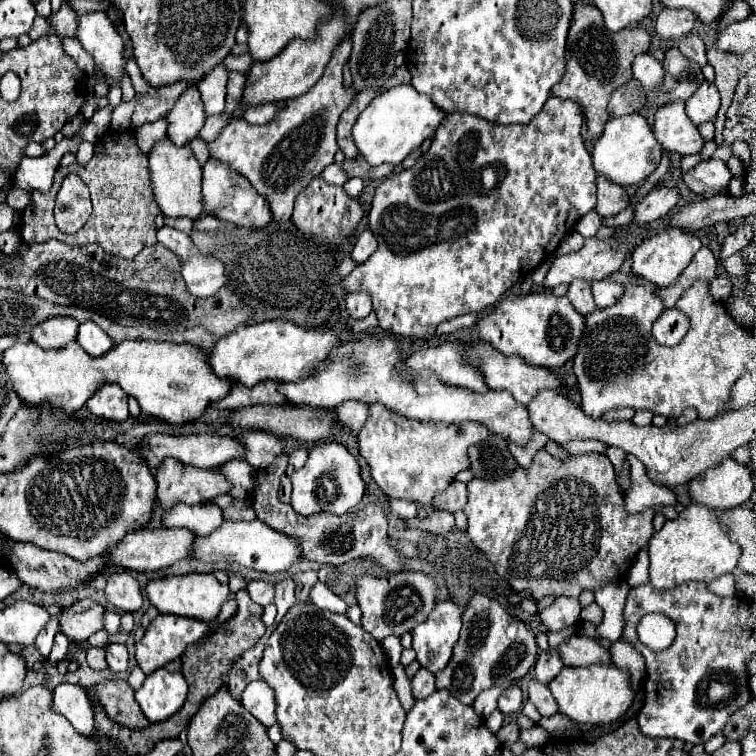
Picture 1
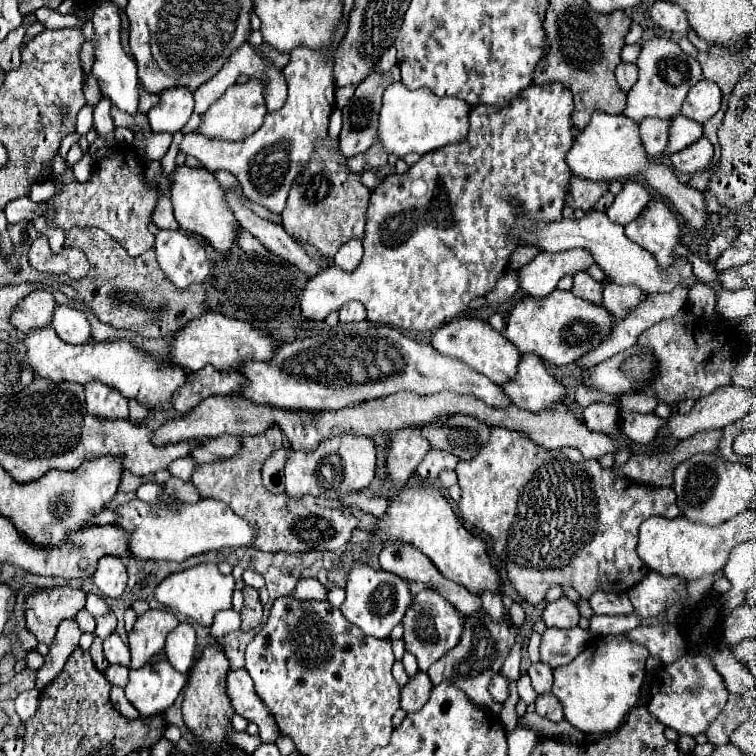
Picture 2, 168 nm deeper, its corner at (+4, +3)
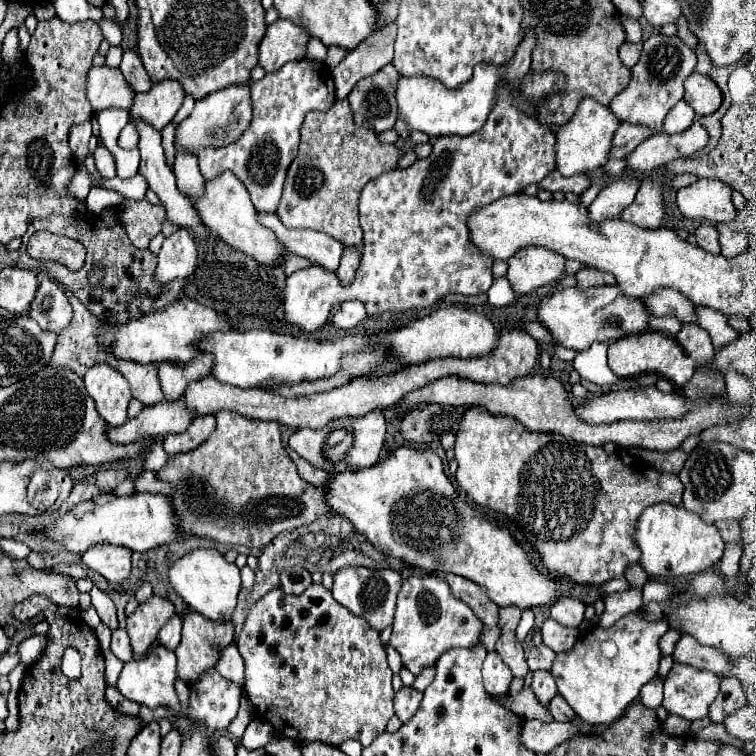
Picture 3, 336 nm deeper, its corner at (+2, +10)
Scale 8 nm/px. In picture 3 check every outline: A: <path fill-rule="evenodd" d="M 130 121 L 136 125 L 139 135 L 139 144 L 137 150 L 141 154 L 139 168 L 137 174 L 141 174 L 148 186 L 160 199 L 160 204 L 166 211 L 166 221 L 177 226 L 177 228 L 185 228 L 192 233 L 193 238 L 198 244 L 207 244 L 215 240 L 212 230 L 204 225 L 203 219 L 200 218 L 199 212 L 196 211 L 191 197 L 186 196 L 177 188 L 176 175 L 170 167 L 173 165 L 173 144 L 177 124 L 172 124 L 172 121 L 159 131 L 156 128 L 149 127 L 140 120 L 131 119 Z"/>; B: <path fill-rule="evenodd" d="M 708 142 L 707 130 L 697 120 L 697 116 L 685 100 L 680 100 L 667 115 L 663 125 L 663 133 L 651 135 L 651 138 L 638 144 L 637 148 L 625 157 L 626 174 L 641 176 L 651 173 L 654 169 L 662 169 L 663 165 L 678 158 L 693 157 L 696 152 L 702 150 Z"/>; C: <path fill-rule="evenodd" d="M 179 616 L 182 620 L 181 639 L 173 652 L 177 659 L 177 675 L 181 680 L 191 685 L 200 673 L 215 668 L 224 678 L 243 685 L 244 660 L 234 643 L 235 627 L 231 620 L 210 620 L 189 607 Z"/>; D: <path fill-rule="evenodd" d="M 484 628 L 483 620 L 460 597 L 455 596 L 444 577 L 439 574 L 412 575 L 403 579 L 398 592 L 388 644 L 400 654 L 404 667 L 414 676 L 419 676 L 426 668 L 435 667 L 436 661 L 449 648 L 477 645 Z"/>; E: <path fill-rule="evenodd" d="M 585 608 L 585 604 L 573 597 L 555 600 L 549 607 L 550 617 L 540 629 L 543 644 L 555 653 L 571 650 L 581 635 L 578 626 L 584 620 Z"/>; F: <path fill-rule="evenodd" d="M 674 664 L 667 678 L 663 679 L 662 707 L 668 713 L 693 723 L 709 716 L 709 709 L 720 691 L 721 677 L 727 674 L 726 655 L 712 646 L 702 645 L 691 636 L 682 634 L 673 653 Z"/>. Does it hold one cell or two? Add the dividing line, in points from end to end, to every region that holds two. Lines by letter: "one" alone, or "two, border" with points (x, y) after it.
A: two, border (160, 131), (163, 156), (169, 168)
B: two, border (696, 120), (682, 131), (663, 133)
C: two, border (233, 643), (228, 642), (219, 651), (214, 664), (215, 667)
D: one
E: two, border (550, 617), (563, 625), (577, 628)
F: two, border (674, 661), (707, 669), (721, 676)

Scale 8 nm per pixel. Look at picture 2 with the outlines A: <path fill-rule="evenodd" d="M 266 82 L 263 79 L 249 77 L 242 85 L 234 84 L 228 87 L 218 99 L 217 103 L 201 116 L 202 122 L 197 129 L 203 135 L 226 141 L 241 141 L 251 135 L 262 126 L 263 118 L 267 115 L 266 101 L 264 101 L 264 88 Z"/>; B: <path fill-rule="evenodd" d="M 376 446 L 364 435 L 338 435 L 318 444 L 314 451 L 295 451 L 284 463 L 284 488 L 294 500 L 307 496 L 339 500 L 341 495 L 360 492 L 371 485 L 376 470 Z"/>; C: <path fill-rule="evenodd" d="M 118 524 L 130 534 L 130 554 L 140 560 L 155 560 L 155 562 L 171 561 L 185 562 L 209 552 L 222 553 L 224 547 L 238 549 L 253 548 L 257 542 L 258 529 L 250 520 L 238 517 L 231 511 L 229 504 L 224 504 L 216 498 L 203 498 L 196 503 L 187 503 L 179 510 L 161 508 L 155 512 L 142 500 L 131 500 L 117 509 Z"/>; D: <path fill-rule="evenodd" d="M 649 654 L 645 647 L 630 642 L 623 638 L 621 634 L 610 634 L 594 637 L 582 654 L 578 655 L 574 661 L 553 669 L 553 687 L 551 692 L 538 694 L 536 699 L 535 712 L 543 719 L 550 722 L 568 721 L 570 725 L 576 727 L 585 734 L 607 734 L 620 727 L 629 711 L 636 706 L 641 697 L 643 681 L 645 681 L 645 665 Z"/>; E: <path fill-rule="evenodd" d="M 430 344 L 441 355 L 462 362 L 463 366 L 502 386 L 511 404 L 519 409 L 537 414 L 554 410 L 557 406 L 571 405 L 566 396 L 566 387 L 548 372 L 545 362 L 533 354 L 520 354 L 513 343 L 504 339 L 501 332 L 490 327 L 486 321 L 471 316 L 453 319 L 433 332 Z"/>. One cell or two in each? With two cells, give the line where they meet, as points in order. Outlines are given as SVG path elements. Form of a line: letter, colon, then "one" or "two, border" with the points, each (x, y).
A: one
B: one
C: one
D: two, border (551, 692), (561, 704), (565, 719)
E: two, border (522, 354), (517, 367), (516, 377), (511, 381), (507, 381), (504, 386)

